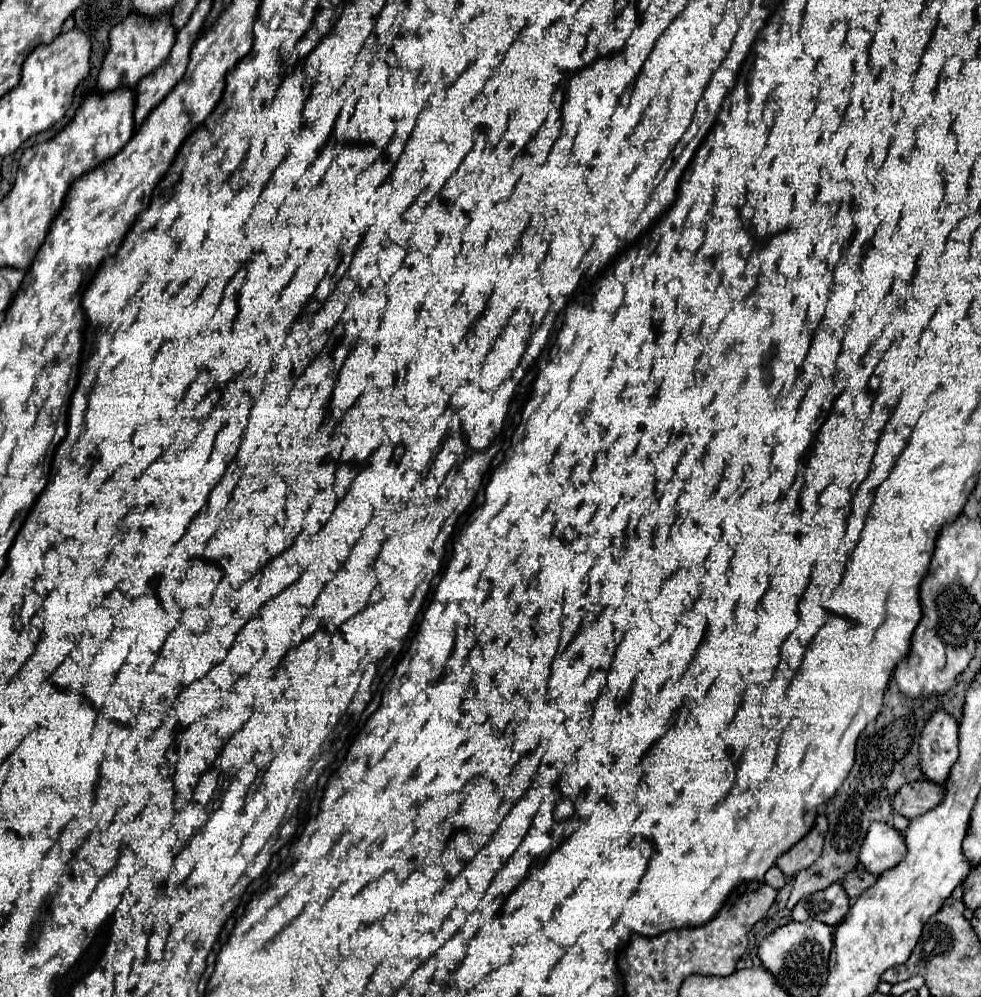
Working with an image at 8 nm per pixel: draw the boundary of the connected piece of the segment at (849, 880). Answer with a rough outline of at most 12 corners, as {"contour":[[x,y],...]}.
{"contour":[[865,870],[845,874],[841,886],[851,900],[875,884]]}

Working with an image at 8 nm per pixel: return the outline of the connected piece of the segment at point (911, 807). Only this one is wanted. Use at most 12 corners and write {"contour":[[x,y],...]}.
{"contour":[[929,780],[903,784],[891,800],[897,814],[917,818],[943,798]]}

